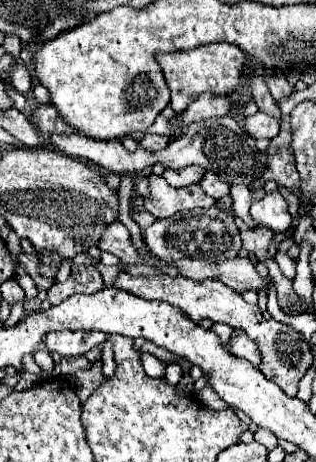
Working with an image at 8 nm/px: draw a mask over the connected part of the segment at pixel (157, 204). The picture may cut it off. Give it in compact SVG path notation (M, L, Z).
M149 175L149 197L143 197L143 207L155 219L165 219L179 211L191 211L197 207L207 209L211 205L215 205L215 199L205 195L199 185L175 189L167 185L163 177Z

